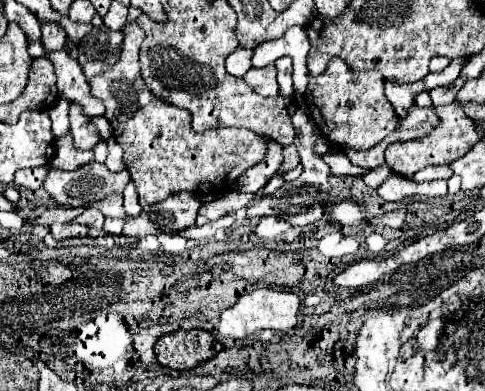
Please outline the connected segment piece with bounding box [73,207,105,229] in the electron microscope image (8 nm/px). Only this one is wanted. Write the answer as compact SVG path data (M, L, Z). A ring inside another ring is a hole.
M89 207L83 215L79 215L77 219L73 219L73 221L77 221L77 223L83 223L83 225L87 225L87 227L95 227L95 229L103 229L103 221L105 221L105 217L103 217L103 213L99 211L99 209L95 209L95 207Z

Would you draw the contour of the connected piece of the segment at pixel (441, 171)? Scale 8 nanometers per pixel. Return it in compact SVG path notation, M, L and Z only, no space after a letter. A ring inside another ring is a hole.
M439 165L439 167L425 167L421 169L419 173L415 173L415 181L435 181L435 180L447 180L453 175L451 167L447 165Z

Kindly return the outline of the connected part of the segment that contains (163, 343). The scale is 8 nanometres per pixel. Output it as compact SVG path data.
M173 331L155 343L155 357L163 367L187 371L209 361L209 331Z

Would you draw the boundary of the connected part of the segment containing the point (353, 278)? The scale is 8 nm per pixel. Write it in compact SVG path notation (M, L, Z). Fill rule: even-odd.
M359 261L359 263L353 263L349 265L343 273L339 273L333 283L337 287L349 287L349 289L357 289L357 287L363 287L367 285L367 275L377 275L377 269L373 269L373 263L371 261Z

